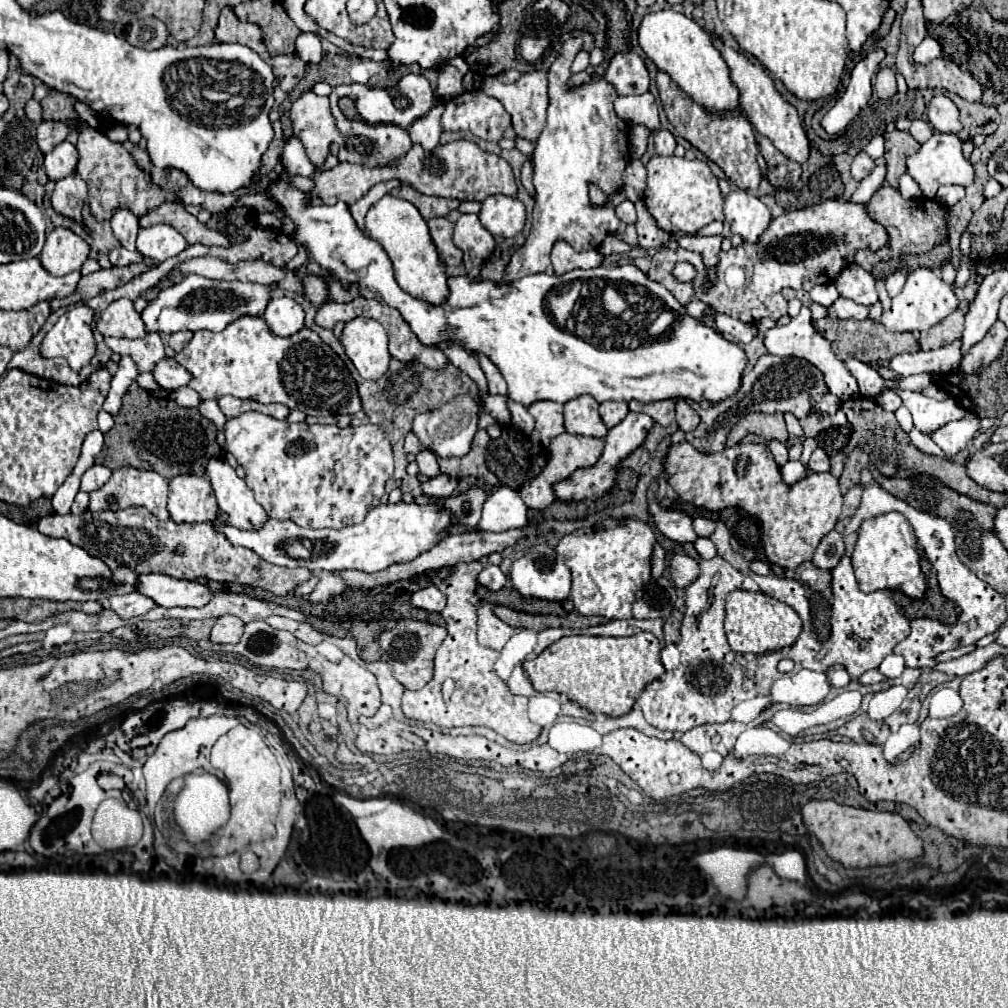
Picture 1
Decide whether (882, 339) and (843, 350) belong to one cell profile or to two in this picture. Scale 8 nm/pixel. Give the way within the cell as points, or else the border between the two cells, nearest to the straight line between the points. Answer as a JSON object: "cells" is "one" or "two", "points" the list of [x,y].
{"cells":"one","points":[[862,338]]}

